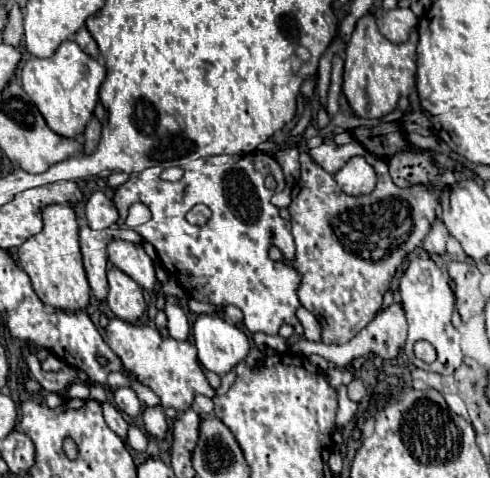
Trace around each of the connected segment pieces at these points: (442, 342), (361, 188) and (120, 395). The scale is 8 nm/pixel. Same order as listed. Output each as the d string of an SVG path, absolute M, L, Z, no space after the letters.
M416 256L416 260L410 262L404 276L400 278L400 294L402 294L402 304L408 318L408 348L414 346L416 340L426 340L438 352L438 358L432 364L424 364L414 354L408 354L408 360L414 366L428 372L452 374L462 364L464 354L460 350L460 332L452 326L452 320L450 320L456 304L456 296L454 296L454 290L450 288L450 280L444 276L444 272L436 266L436 262L430 256Z
M360 156L352 158L350 162L346 162L344 168L340 168L334 174L338 186L350 194L350 196L362 196L362 194L370 194L376 186L376 172L374 168Z
M116 388L114 390L114 402L116 402L120 412L124 412L128 416L140 416L142 402L138 400L138 396L132 388Z

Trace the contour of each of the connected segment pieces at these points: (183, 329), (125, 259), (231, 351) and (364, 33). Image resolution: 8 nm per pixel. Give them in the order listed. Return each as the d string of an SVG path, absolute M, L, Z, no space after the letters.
M176 296L164 298L164 312L168 316L168 332L174 340L188 340L190 338L190 326L184 308L180 306Z
M112 240L108 244L108 260L124 274L134 278L144 290L154 288L156 284L154 262L150 260L142 246L136 246L126 240Z
M202 314L192 326L198 360L218 376L230 372L248 356L248 336L240 326L230 324L218 314Z
M364 14L356 22L346 48L342 92L358 118L382 118L396 108L400 97L409 96L414 88L418 38L418 30L413 29L406 44L392 44L378 32L376 18L372 14Z

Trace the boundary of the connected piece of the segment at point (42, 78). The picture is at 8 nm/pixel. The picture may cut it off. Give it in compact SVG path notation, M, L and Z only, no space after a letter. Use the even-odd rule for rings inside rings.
M72 40L60 44L50 58L30 58L22 68L22 88L36 104L46 124L60 136L76 138L84 132L98 102L98 90L106 78L106 66L84 54Z

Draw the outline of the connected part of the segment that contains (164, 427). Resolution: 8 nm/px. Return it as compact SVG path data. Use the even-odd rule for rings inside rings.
M146 406L142 410L142 424L144 424L144 432L148 436L152 436L154 440L164 440L168 434L168 422L166 422L166 414L164 414L164 406Z

